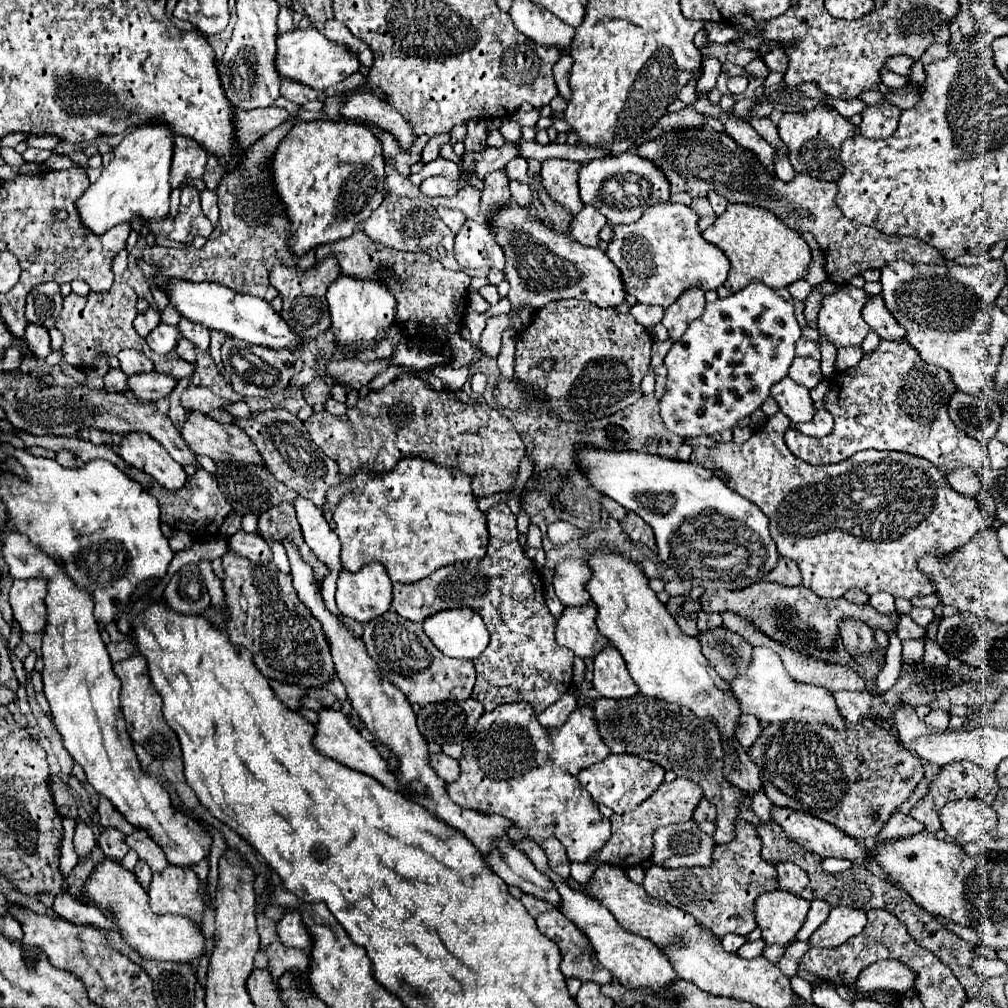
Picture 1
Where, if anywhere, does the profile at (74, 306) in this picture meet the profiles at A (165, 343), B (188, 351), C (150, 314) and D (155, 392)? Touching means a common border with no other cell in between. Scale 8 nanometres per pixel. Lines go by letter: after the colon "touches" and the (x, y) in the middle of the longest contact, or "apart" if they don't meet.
A: touches (154, 350)
B: touches (182, 358)
C: touches (134, 327)
D: touches (166, 374)

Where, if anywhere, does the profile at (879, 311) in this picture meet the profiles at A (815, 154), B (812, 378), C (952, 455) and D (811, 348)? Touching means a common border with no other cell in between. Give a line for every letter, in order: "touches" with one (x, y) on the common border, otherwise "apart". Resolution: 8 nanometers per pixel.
A: apart
B: apart
C: touches (892, 341)
D: apart

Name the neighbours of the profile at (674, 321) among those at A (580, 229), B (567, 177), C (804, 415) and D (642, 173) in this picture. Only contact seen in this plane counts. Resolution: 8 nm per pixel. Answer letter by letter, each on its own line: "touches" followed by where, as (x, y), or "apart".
A: apart
B: apart
C: apart
D: apart

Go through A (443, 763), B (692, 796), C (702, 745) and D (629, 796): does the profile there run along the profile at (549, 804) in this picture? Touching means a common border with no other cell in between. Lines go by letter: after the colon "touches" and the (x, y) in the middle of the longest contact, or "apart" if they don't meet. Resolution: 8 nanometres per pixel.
A: touches (459, 773)
B: touches (606, 840)
C: touches (597, 726)
D: touches (582, 784)

